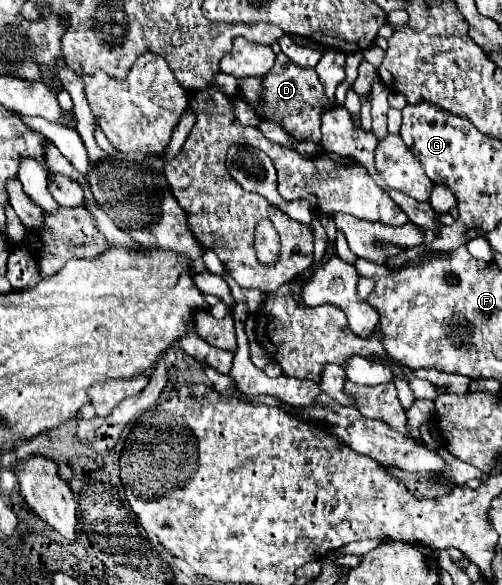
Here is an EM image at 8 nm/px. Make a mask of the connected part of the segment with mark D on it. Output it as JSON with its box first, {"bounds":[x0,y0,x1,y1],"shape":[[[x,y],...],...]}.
{"bounds":[262,54,334,144],"shape":[[[278,54],[274,68],[264,78],[264,98],[266,106],[262,110],[262,116],[266,120],[278,122],[286,132],[290,132],[298,140],[310,140],[316,144],[320,142],[322,114],[334,106],[330,104],[330,100],[326,100],[324,88],[314,68],[302,68],[294,64],[288,56]]]}

